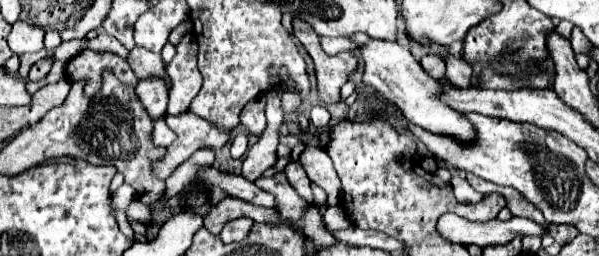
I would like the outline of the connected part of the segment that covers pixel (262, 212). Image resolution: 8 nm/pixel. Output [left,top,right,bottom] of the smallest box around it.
[204,196,278,234]

